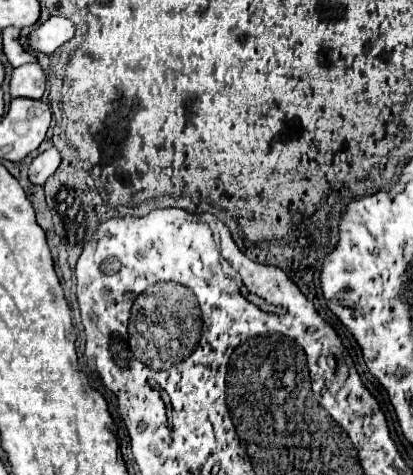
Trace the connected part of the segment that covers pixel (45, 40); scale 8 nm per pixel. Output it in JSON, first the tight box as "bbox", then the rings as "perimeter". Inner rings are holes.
{"bbox":[26,17,74,53],"perimeter":[[[50,17],[42,25],[34,27],[32,33],[26,37],[28,45],[34,51],[42,53],[54,53],[62,43],[70,41],[74,35],[74,25],[66,17]]]}

